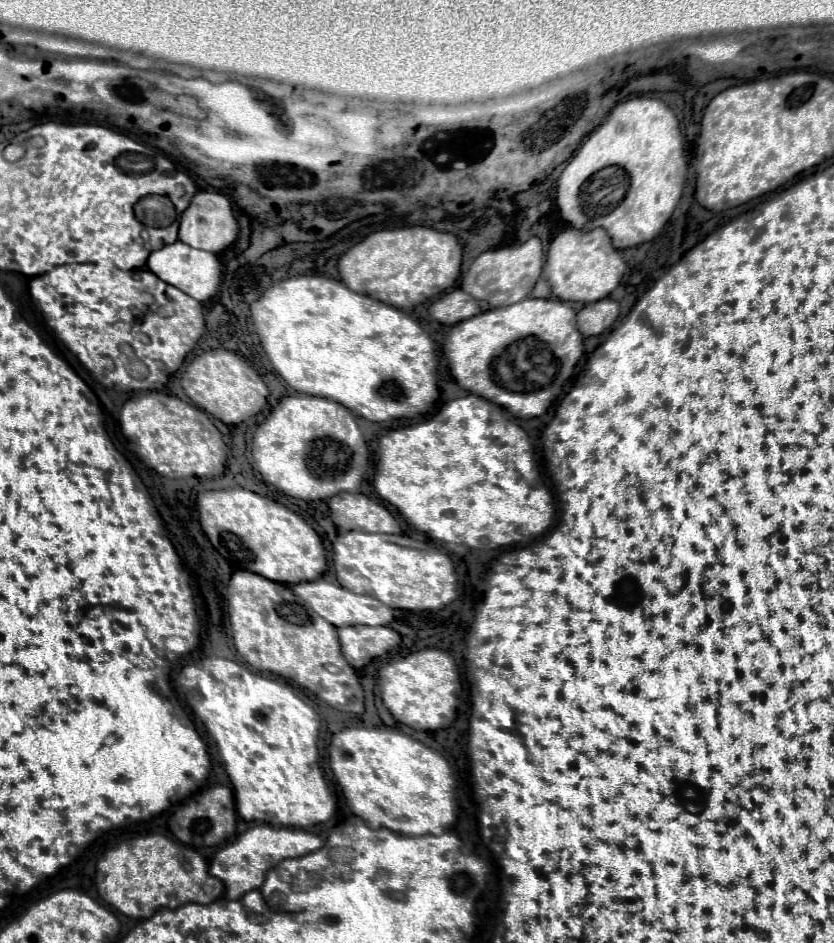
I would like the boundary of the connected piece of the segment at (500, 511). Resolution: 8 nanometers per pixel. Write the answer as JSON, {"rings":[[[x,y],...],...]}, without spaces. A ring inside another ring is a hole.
{"rings":[[[468,394],[464,398],[458,400],[450,400],[442,406],[442,410],[428,422],[422,424],[414,424],[414,426],[406,426],[406,428],[396,428],[390,430],[384,438],[380,438],[378,442],[378,470],[376,470],[376,478],[374,478],[374,488],[376,492],[390,502],[392,506],[396,506],[400,510],[400,514],[408,520],[408,524],[412,524],[416,530],[428,534],[429,539],[436,542],[456,542],[456,544],[466,544],[470,548],[478,548],[478,550],[490,550],[490,548],[500,548],[500,546],[508,546],[508,544],[526,544],[536,540],[538,536],[542,536],[546,532],[546,528],[552,522],[554,516],[554,508],[552,508],[552,496],[548,492],[548,488],[542,484],[540,480],[540,472],[536,470],[536,466],[532,464],[532,444],[528,440],[528,434],[516,426],[514,422],[502,412],[500,406],[482,400],[480,396]]]}

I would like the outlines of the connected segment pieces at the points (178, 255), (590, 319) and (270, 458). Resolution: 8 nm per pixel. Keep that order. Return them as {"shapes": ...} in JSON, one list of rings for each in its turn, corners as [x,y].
{"shapes":[[[[180,240],[174,242],[174,244],[168,244],[168,246],[164,246],[164,248],[156,250],[156,252],[152,252],[150,258],[148,258],[148,268],[160,280],[180,288],[182,292],[186,292],[188,296],[192,296],[198,302],[206,302],[212,296],[216,296],[223,274],[223,264],[218,255],[190,248],[188,244],[184,244]]],[[[604,298],[598,300],[594,304],[584,306],[578,312],[578,330],[584,336],[596,336],[602,334],[604,330],[608,330],[616,318],[618,318],[620,310],[618,310],[618,302],[612,298]]],[[[284,396],[252,438],[252,456],[262,478],[292,498],[326,500],[338,492],[356,492],[368,466],[368,448],[354,414],[342,404],[318,396]]]]}

